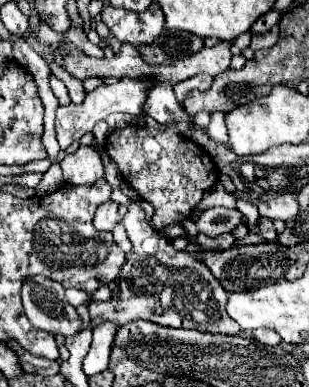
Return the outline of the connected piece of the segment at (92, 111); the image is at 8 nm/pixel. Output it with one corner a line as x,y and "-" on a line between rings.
123,77
119,83
113,83
113,85
103,85
103,87
97,87
95,91
87,93
85,95
85,101
75,105
67,105
67,107
59,107
57,109
57,119
55,119
55,129
57,129
57,141
61,145
61,149
67,149
71,143
79,141
85,133
91,133
91,129
95,127
97,121
105,119
107,115
115,113
115,111
121,111
121,113
127,113
131,117
143,117
145,123
148,127
153,127
155,129
165,130
167,127
158,124
151,117
143,115
141,111
141,105
147,97
147,89
153,85
155,81
139,81
139,79
131,79
131,77

